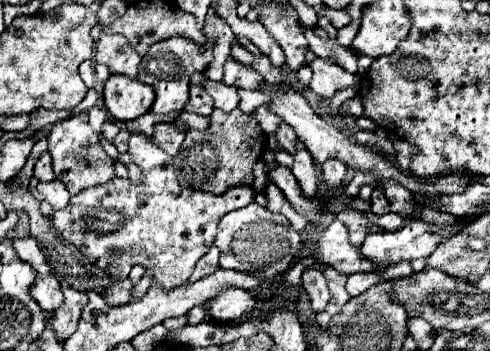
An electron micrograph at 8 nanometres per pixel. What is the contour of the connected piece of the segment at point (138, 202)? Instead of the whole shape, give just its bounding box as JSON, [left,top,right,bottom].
[50,133,256,289]

